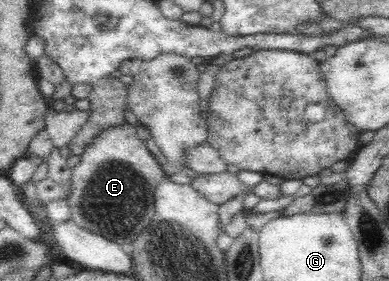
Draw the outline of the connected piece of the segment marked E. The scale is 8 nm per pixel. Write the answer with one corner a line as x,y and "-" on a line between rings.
126,121
121,125
102,129
86,146
86,150
80,154
80,161
72,168
69,181
72,190
67,201
71,211
71,220
83,230
108,238
120,246
132,242
152,222
155,215
154,190
161,178
166,176
154,155
148,151
146,143
138,137
136,127
137,124
132,125

